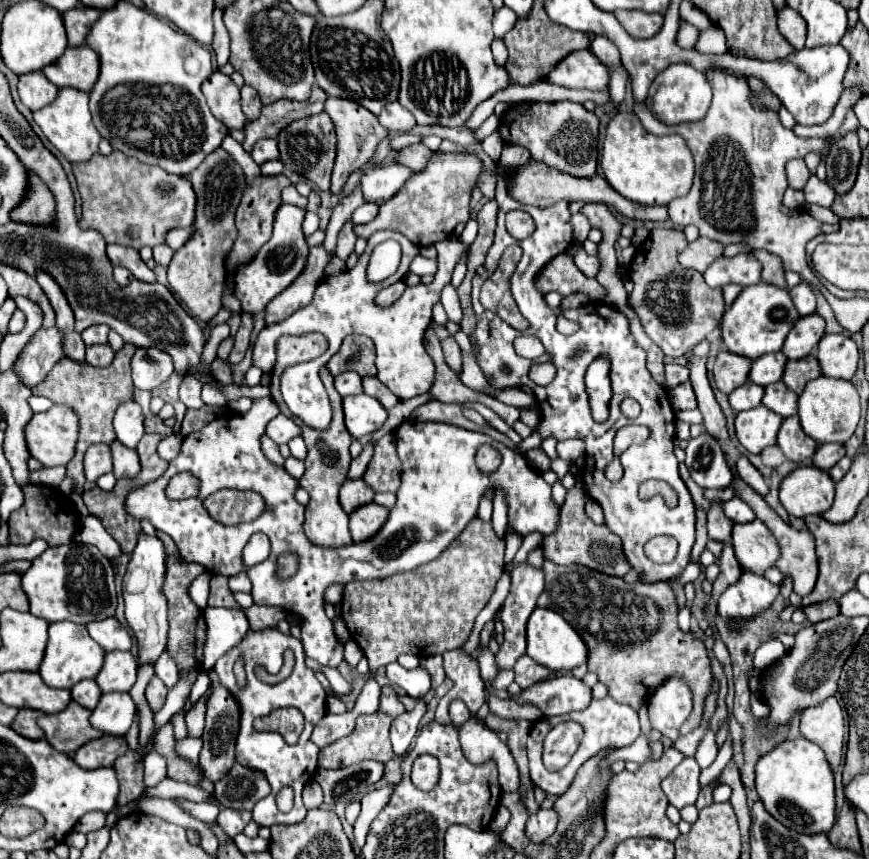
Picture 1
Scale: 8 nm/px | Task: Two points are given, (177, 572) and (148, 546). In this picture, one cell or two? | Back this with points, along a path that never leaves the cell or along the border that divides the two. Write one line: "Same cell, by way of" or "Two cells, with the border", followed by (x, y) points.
Two cells, with the border (157, 537), (164, 543), (167, 555), (167, 571), (163, 584), (163, 594), (167, 599), (167, 618), (169, 621), (167, 648)

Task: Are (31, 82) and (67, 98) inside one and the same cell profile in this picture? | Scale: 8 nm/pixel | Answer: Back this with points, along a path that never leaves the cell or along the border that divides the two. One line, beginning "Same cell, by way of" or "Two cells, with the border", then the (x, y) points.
Two cells, with the border (34, 112), (39, 111), (40, 109), (46, 107), (46, 105), (50, 105), (51, 102), (54, 102), (56, 100), (56, 97), (58, 96), (59, 88)

